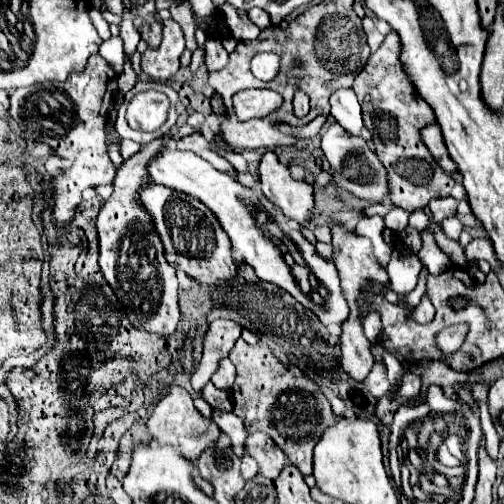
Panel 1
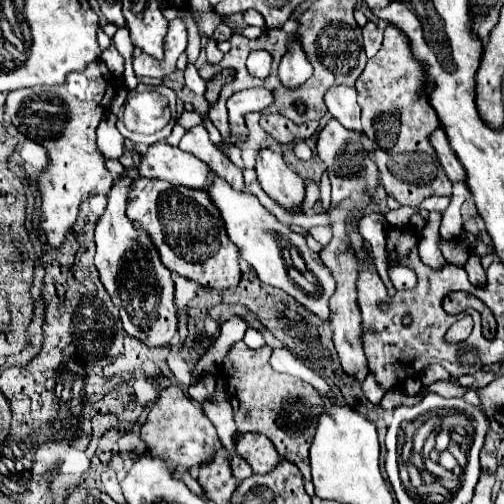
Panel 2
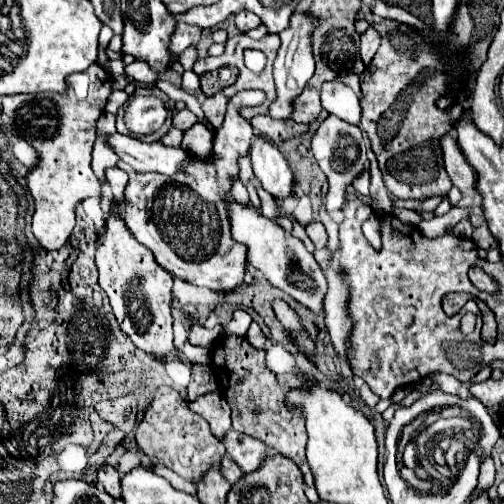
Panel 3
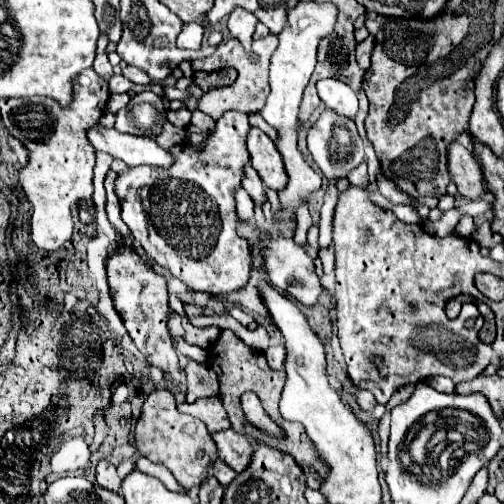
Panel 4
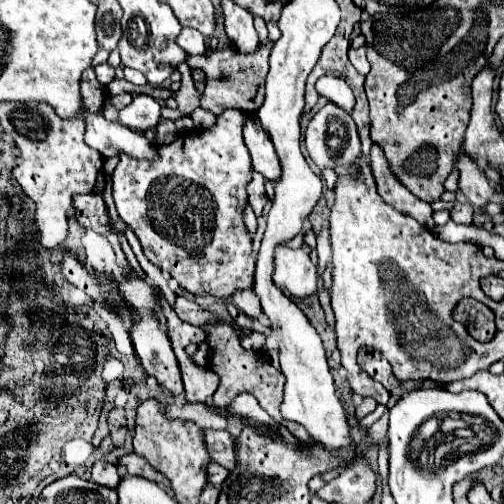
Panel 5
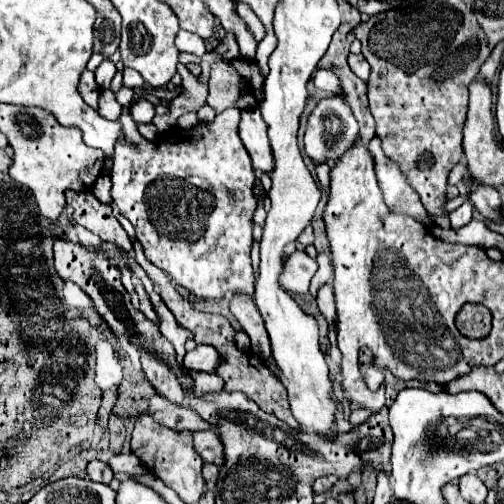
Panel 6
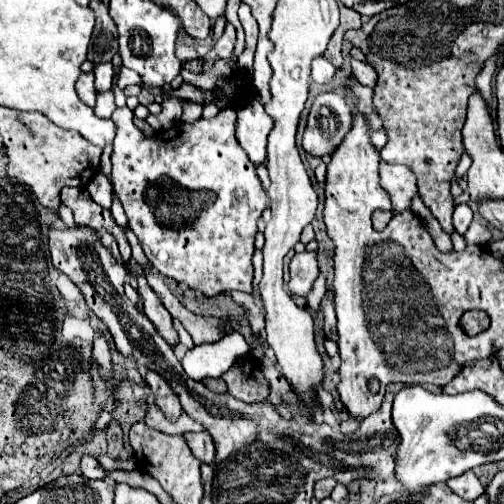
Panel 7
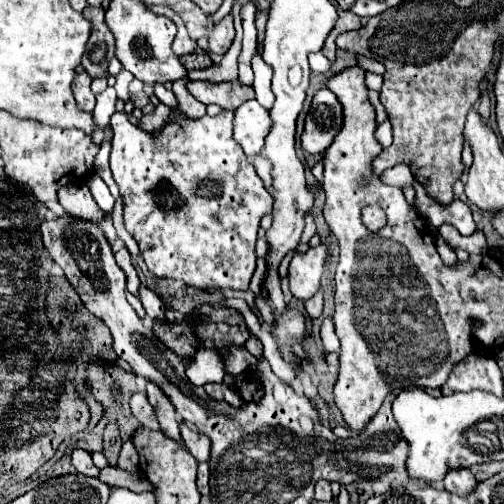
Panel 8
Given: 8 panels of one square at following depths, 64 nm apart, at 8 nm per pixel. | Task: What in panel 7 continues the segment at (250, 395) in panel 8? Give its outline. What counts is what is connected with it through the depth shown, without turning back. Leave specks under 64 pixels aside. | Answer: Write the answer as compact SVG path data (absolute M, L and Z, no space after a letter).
M246 358L244 362L234 362L222 380L228 392L244 402L264 402L270 396L270 382L258 368L256 358Z

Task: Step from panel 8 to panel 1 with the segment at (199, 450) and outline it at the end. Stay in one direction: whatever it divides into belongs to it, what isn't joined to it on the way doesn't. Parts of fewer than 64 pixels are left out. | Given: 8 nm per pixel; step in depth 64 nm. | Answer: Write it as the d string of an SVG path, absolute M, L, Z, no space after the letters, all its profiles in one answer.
M264 432L250 434L246 440L246 450L260 464L260 474L266 478L276 478L280 470L290 464L288 456L284 456L284 452L280 452L280 448L276 448L272 438Z

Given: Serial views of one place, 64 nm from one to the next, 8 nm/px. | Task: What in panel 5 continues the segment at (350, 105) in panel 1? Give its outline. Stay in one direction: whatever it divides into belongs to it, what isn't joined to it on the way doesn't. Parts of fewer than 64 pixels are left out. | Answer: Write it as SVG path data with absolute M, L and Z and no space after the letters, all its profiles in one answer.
M322 76L322 78L316 82L316 90L318 90L318 94L324 96L328 102L344 108L346 112L352 112L352 110L354 110L356 98L354 98L354 94L352 94L352 88L350 88L342 78Z

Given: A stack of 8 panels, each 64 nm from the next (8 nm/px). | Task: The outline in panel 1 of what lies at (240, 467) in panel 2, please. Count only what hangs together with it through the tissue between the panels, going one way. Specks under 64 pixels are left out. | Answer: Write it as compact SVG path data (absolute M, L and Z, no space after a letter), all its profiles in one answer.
M244 456L242 458L242 476L246 478L246 480L250 480L250 478L254 478L258 474L258 464L256 464L256 460L252 460L252 456Z

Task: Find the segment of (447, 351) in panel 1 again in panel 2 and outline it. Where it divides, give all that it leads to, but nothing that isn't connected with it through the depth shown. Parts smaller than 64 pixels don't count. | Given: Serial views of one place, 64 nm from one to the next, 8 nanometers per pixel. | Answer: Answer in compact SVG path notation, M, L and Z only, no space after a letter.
M464 316L462 320L458 320L456 324L452 324L452 328L446 332L446 342L462 342L470 336L472 332L472 320L470 316Z

